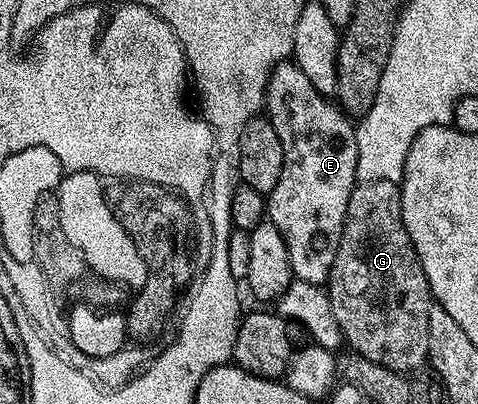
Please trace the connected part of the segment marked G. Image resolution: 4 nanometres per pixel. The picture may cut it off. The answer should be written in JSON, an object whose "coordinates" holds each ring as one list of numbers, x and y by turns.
{"coordinates":[[394,182,357,183,352,196,348,199,344,233,340,239,338,258,332,267,326,291,330,306,333,307,334,318,337,319,343,339,351,351,370,358,370,362,378,362,380,369,387,370,389,373,412,371,415,373,420,370,415,370,415,368,425,367,428,364,430,310,434,301,428,279,422,270,422,262,402,222,400,184]]}

